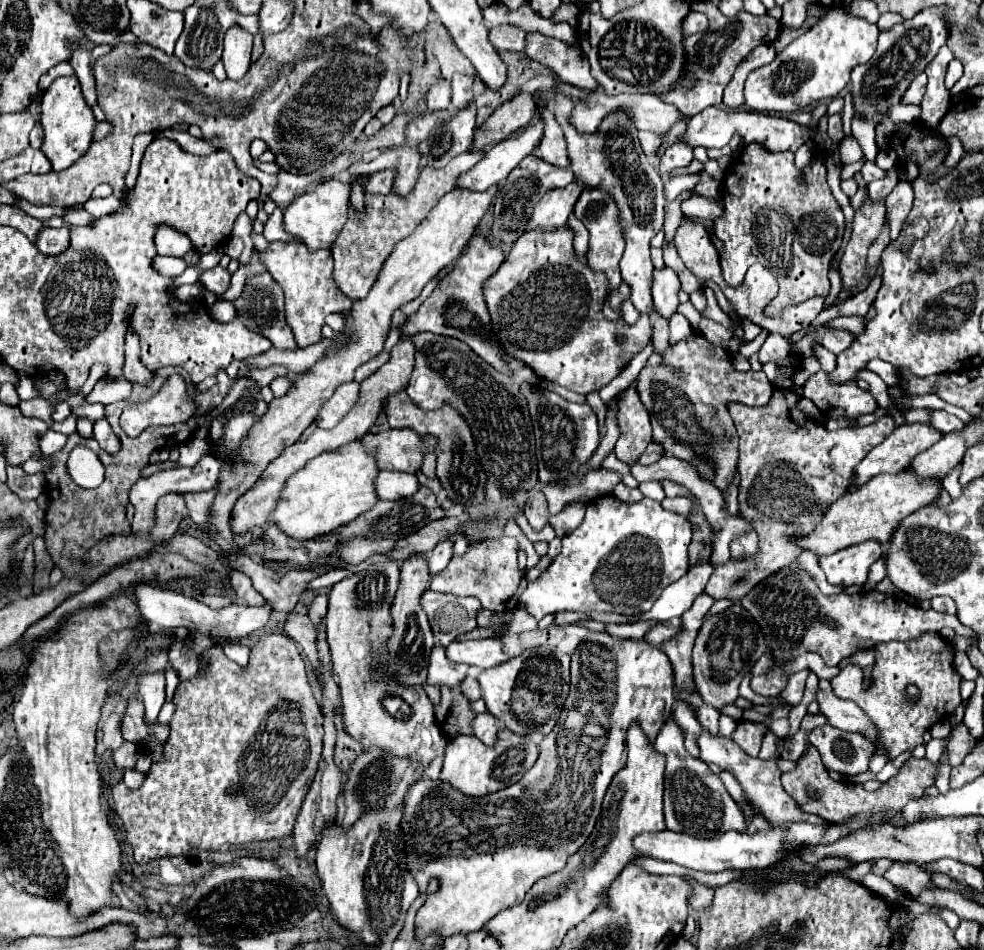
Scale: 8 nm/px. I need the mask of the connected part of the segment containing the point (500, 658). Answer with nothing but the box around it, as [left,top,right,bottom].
[444,640,508,668]

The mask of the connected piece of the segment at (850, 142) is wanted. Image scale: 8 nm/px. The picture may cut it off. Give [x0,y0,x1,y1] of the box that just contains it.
[838,136,864,164]

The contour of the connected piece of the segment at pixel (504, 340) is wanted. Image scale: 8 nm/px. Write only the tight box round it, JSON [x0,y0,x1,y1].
[484,226,652,394]

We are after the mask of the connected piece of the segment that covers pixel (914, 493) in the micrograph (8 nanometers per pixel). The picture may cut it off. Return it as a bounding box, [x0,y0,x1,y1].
[796,470,938,556]

